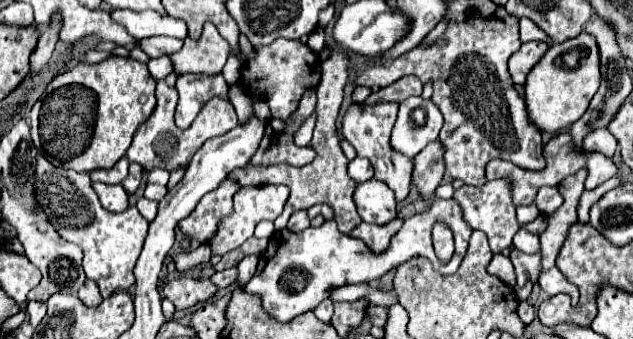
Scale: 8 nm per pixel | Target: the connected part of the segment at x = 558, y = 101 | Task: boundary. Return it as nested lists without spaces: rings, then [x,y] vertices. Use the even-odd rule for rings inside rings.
[[[586,32],[570,38],[562,44],[550,46],[544,58],[530,70],[524,84],[524,102],[528,108],[528,118],[542,132],[558,134],[566,126],[574,124],[588,108],[590,98],[600,86],[600,62],[598,46],[594,38]]]

